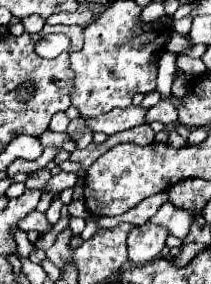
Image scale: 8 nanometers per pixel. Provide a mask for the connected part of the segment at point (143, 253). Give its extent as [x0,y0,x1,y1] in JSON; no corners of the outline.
[125,224,169,266]

